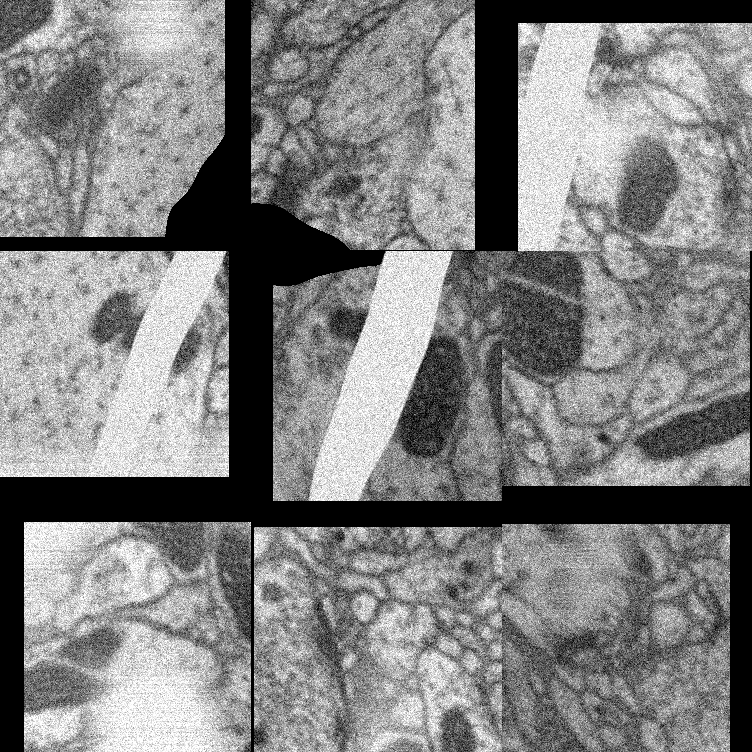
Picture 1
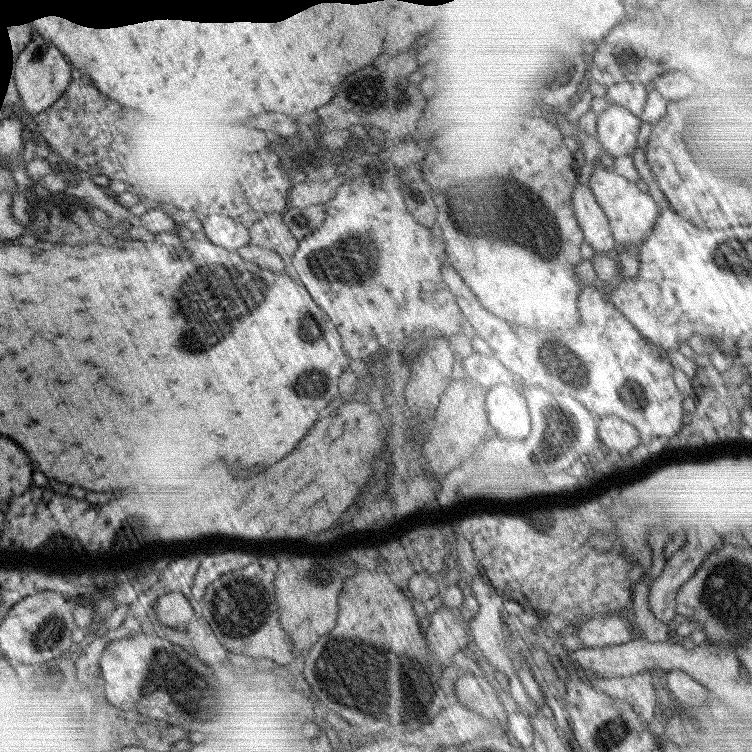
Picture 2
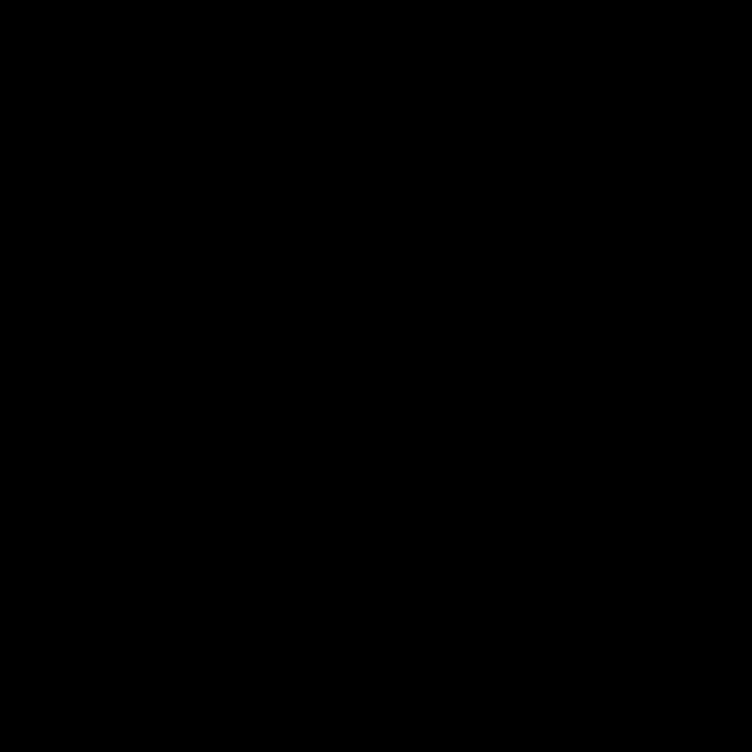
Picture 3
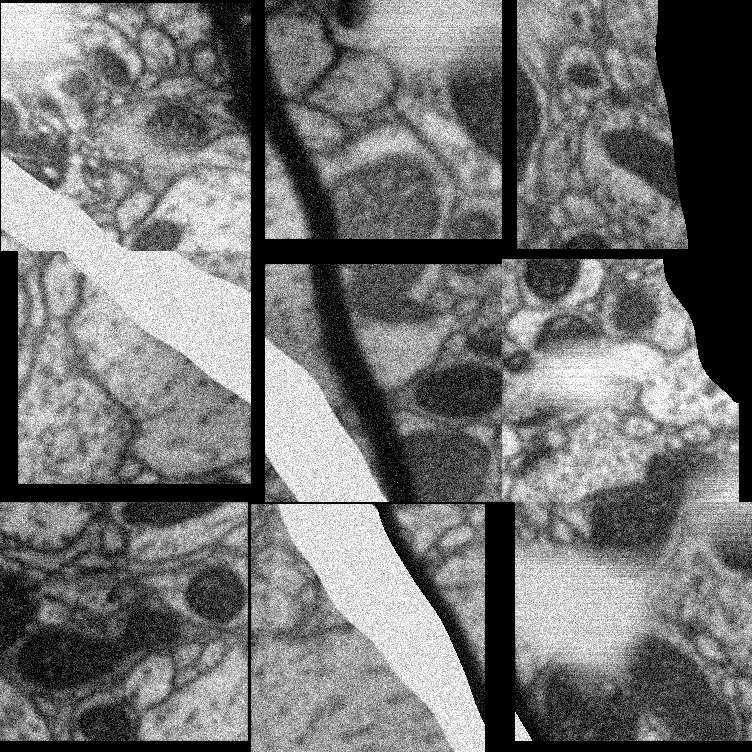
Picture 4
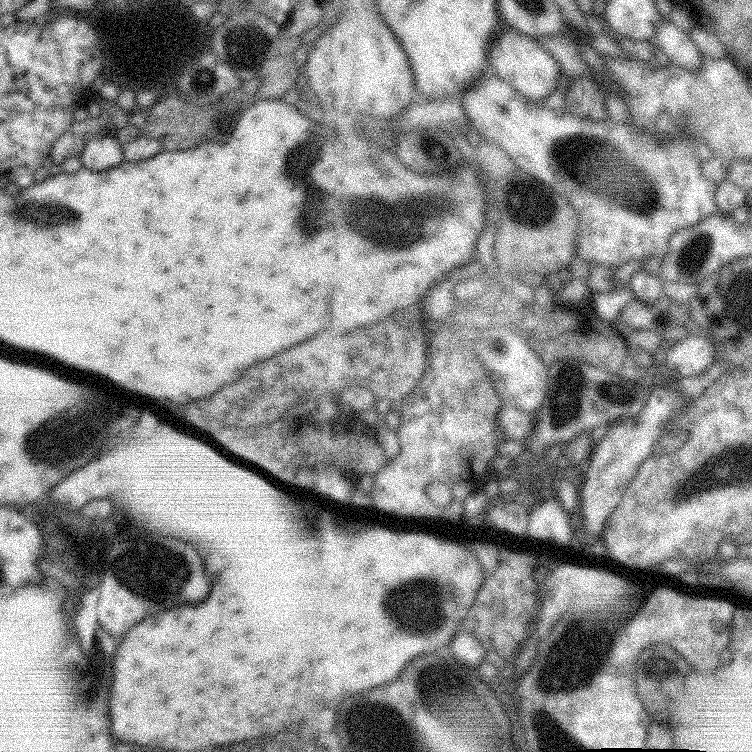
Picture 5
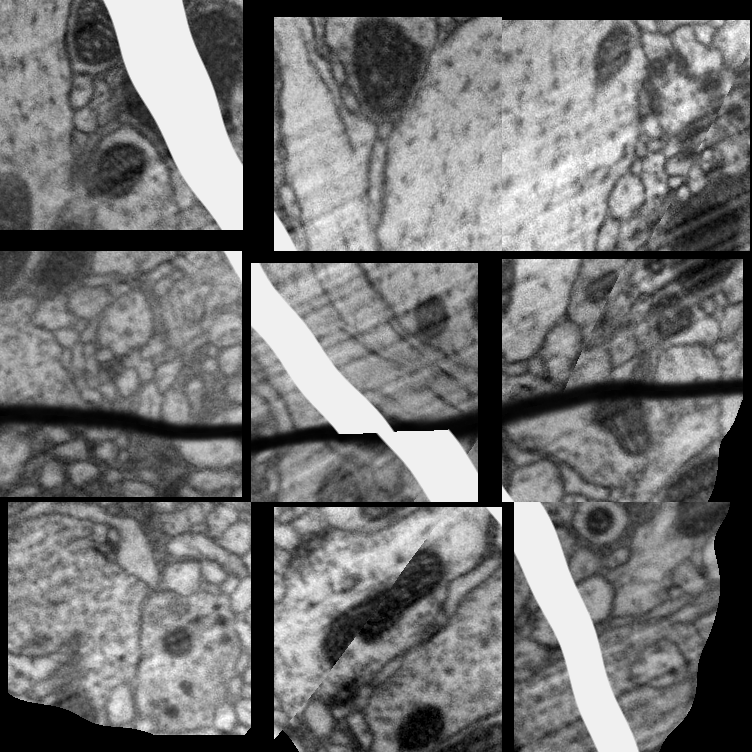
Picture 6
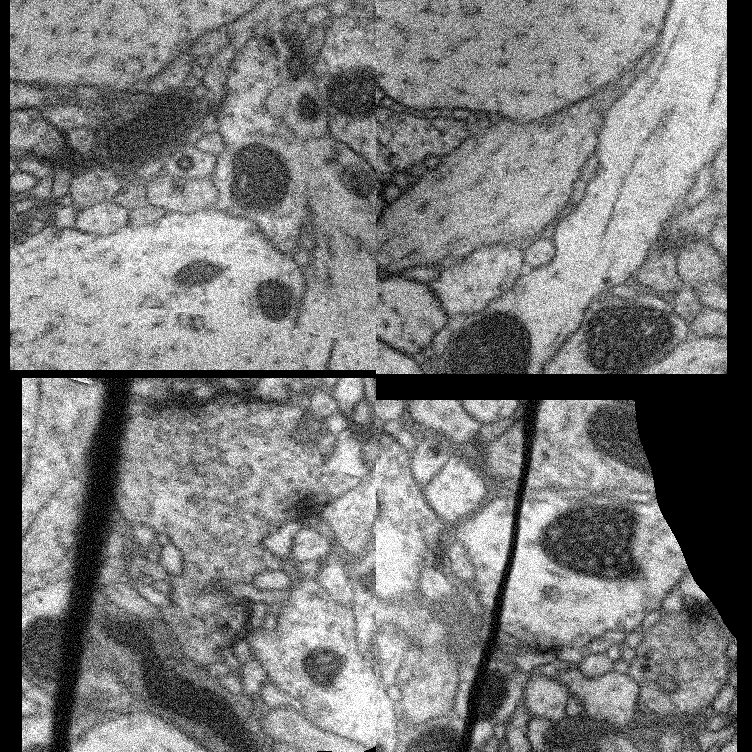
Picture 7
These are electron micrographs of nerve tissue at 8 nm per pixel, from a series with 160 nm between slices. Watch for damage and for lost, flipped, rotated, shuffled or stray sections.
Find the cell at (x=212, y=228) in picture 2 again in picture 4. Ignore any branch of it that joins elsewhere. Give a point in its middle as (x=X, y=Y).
(x=49, y=456)

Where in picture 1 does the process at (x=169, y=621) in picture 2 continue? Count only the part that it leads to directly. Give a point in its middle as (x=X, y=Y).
(x=288, y=65)

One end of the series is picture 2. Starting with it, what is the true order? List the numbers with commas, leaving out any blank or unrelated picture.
2, 1, 7, 6, 5, 4

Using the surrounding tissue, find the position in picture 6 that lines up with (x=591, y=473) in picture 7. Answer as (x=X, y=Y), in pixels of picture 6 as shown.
(x=433, y=666)

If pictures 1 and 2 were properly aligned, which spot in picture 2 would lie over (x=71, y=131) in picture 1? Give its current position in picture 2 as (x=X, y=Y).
(x=252, y=139)

